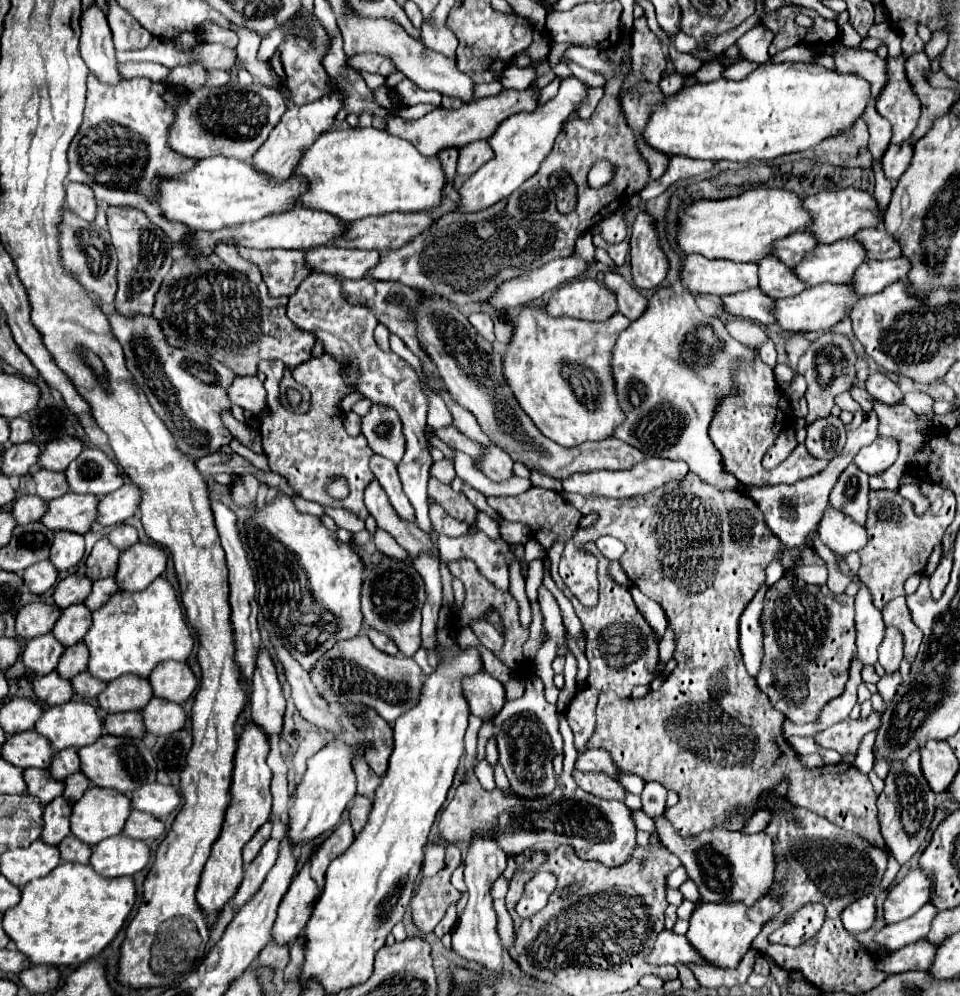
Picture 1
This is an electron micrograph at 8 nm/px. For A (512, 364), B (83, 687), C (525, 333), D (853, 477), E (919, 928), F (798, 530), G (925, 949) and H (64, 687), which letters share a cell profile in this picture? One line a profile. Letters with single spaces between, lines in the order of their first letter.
A C
B
D
E
F
G
H

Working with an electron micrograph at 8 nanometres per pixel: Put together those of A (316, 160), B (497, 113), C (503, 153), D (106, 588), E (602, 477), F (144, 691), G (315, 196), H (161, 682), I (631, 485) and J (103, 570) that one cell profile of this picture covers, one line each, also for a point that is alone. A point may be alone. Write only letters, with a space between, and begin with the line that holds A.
A G
B
C
D
E I
F
H
J

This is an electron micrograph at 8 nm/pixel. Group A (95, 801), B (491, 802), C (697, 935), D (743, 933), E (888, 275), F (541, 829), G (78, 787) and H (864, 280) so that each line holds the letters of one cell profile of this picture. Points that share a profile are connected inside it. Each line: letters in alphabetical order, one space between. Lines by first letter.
A
B F
C D
E H
G

